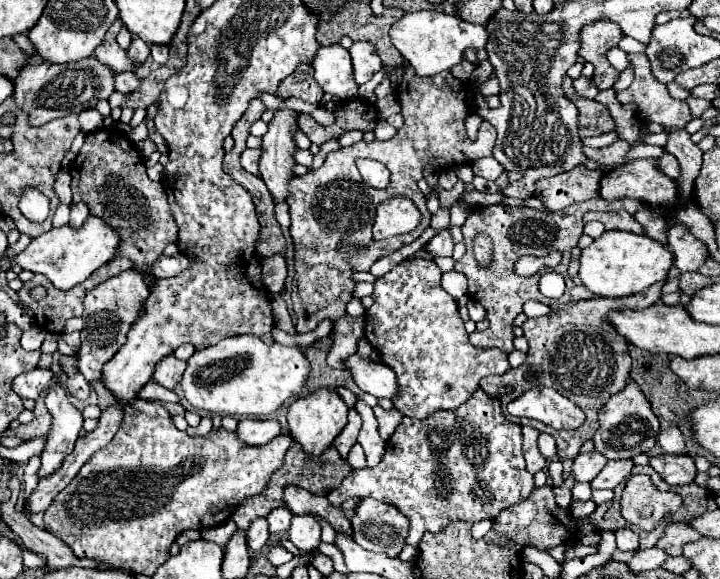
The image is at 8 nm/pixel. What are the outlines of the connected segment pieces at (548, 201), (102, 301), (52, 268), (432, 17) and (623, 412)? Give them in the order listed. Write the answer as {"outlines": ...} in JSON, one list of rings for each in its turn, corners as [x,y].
{"outlines":[[[[576,166],[570,172],[536,182],[536,196],[548,210],[564,210],[574,202],[598,196],[598,180],[602,172]]],[[[126,270],[110,280],[104,280],[96,288],[92,288],[84,298],[84,330],[82,330],[82,344],[78,350],[78,368],[84,378],[100,380],[102,366],[126,344],[126,334],[132,324],[142,316],[142,304],[150,296],[150,288],[144,282],[144,276],[136,270]]],[[[90,216],[84,222],[84,226],[78,230],[62,226],[62,228],[52,228],[44,232],[42,236],[34,238],[24,252],[14,254],[8,260],[10,260],[10,266],[16,264],[22,270],[44,274],[58,290],[70,290],[76,284],[84,282],[96,268],[106,264],[112,258],[116,246],[118,246],[118,238],[114,230],[102,218]]],[[[420,10],[414,14],[404,14],[396,24],[392,24],[390,38],[400,54],[414,66],[418,76],[432,76],[460,64],[466,50],[484,48],[488,36],[484,26],[470,24],[460,16],[438,10]]],[[[630,380],[626,388],[618,394],[614,394],[600,410],[600,428],[594,434],[594,446],[598,452],[602,452],[608,460],[622,460],[622,458],[632,458],[636,454],[648,452],[654,448],[660,432],[660,422],[654,416],[650,402],[646,396],[642,396],[642,388]]]]}

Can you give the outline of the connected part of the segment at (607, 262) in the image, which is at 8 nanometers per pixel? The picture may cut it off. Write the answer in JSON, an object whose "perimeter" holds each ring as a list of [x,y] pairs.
{"perimeter":[[[614,230],[614,232],[604,232],[600,238],[592,242],[590,248],[582,250],[578,276],[594,296],[624,298],[638,294],[656,282],[664,282],[672,266],[674,266],[674,254],[664,244],[654,242],[642,234]]]}

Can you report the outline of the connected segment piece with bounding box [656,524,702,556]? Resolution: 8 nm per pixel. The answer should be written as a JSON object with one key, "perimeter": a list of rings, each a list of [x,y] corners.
{"perimeter":[[[668,524],[666,534],[658,540],[658,548],[666,550],[668,556],[680,556],[682,548],[688,542],[700,540],[702,536],[698,536],[698,532],[694,532],[694,528],[690,528],[690,524]]]}

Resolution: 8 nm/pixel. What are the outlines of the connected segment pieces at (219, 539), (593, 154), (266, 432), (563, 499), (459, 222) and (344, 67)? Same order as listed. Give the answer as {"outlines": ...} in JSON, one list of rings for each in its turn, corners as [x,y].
{"outlines":[[[[226,520],[226,524],[220,524],[216,528],[210,528],[210,530],[202,530],[202,538],[204,540],[210,540],[210,542],[216,542],[220,548],[226,548],[230,536],[234,536],[234,532],[238,530],[238,526],[234,524],[234,520]]],[[[616,140],[614,144],[606,146],[604,150],[594,150],[594,148],[584,148],[584,154],[598,162],[598,164],[606,164],[608,166],[618,166],[618,164],[624,164],[626,158],[628,158],[628,152],[630,152],[630,144],[626,140]]],[[[244,418],[244,420],[238,422],[236,436],[240,436],[240,440],[248,446],[264,446],[272,438],[276,438],[278,432],[280,432],[280,426],[278,426],[276,420]]],[[[570,474],[566,476],[562,486],[553,486],[554,493],[556,494],[556,504],[559,508],[564,510],[568,509],[571,504],[572,493],[571,490],[576,484],[576,480],[570,480]]],[[[455,204],[453,208],[451,208],[450,213],[450,224],[447,226],[447,228],[451,228],[452,226],[462,226],[466,220],[466,218],[474,212],[474,210],[477,210],[476,207],[464,209],[460,207],[459,205]]],[[[340,44],[322,46],[312,62],[316,82],[326,94],[336,96],[338,100],[358,98],[358,84],[354,84],[350,54]]]]}

